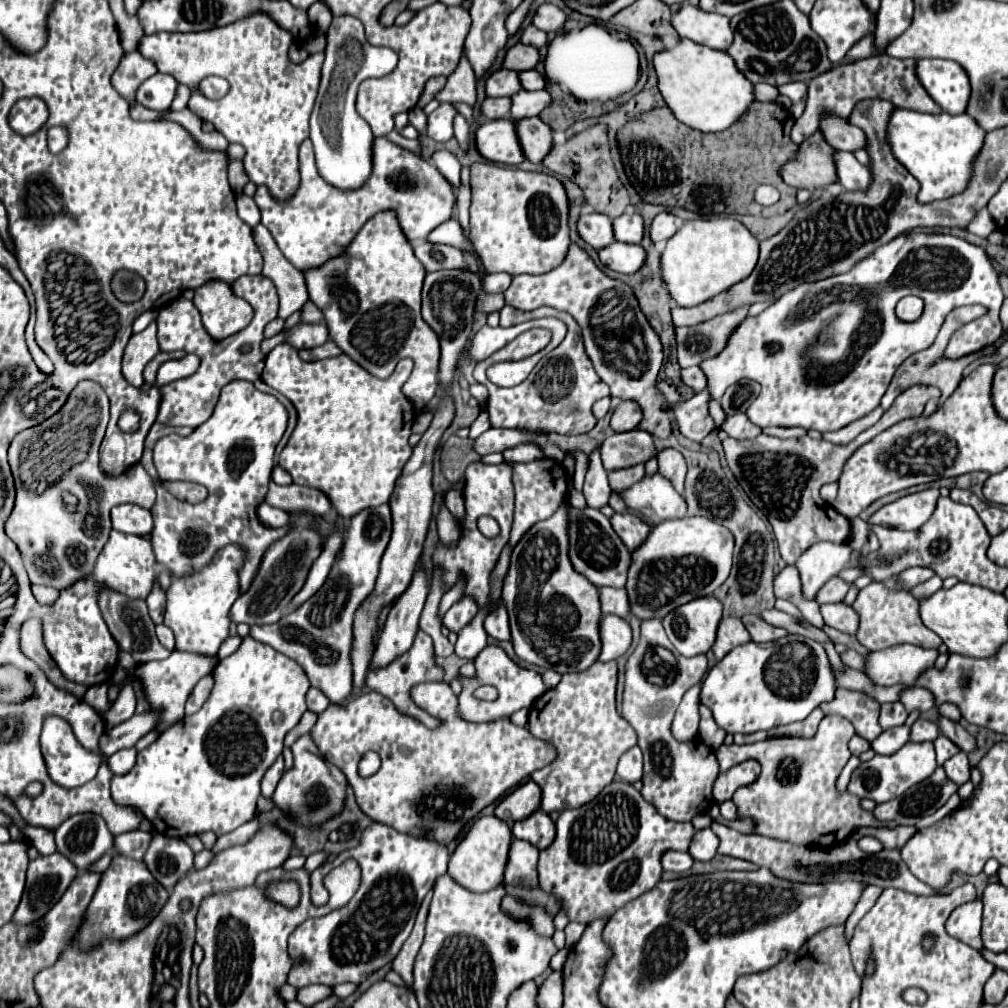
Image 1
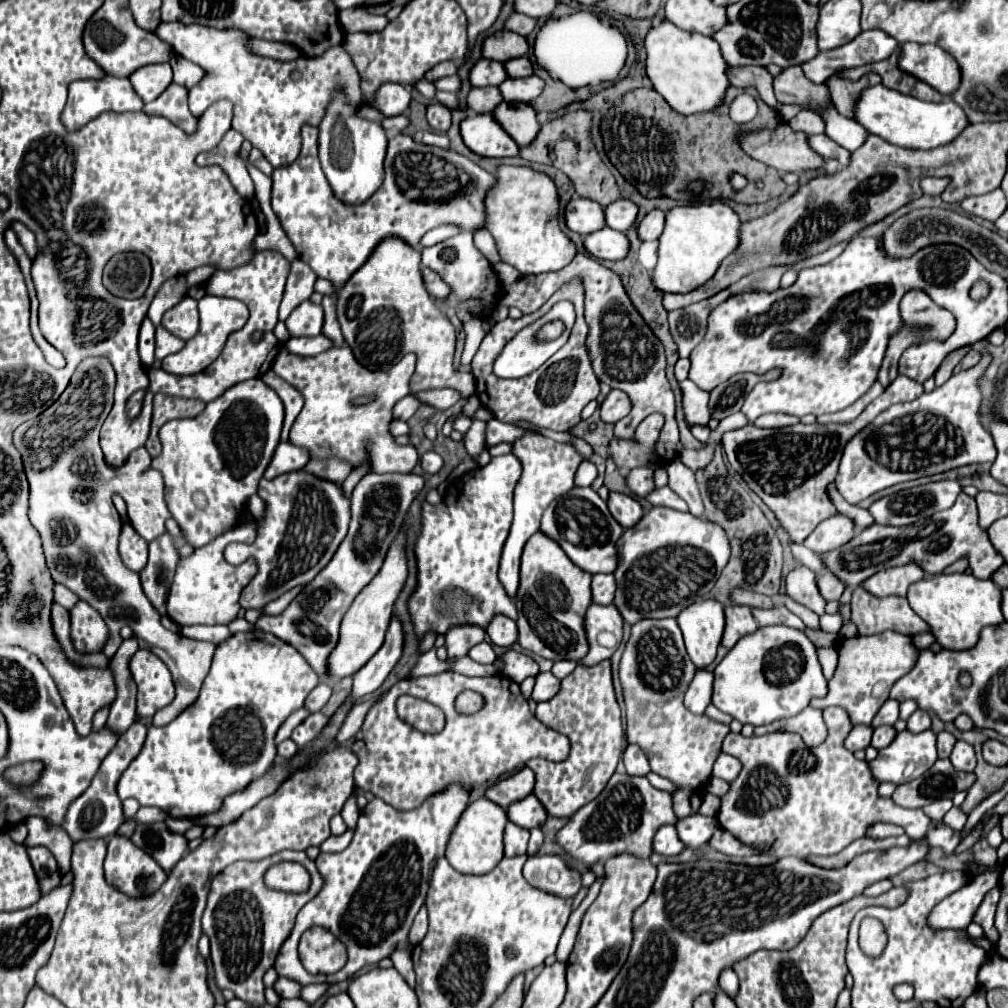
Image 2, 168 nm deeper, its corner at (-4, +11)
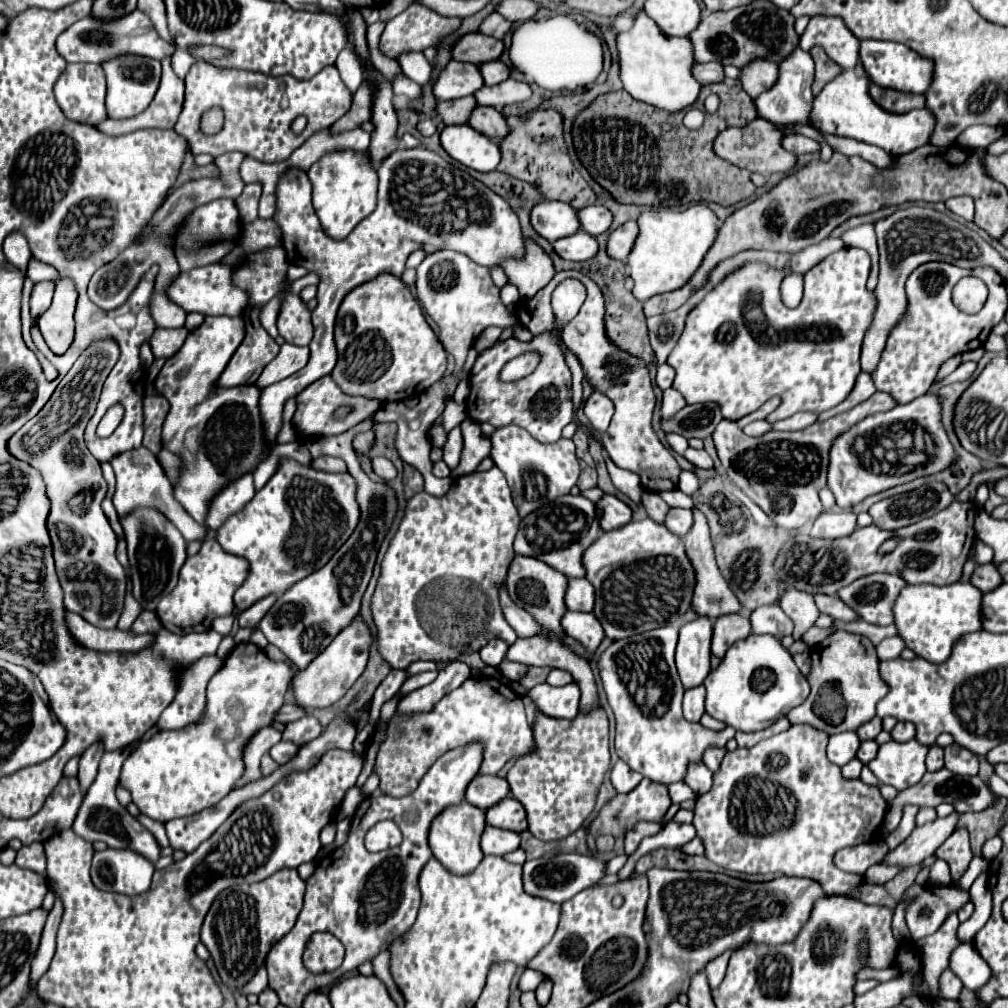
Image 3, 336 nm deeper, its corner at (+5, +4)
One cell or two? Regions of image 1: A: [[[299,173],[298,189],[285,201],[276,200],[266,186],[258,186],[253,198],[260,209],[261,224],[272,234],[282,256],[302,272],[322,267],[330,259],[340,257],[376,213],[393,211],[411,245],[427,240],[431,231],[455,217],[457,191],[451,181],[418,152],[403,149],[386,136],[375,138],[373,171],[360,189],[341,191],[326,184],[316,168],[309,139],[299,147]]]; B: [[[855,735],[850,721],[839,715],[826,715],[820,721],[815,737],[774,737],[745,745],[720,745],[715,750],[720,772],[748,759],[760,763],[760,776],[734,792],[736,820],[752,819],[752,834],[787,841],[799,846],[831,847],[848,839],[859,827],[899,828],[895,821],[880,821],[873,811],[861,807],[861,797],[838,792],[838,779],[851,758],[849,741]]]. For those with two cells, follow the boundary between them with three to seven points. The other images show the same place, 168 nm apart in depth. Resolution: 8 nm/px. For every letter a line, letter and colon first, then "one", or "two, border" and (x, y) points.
A: one
B: one

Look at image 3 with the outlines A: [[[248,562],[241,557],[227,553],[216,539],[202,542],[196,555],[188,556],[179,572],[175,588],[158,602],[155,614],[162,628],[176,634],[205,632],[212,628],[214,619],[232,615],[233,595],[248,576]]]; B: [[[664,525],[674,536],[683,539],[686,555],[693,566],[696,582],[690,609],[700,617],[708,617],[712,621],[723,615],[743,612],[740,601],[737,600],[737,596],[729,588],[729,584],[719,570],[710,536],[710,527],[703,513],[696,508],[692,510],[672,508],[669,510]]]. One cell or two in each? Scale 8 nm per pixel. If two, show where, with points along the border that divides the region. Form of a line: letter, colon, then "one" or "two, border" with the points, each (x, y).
A: one
B: two, border (692, 510), (692, 525), (687, 534), (682, 538)

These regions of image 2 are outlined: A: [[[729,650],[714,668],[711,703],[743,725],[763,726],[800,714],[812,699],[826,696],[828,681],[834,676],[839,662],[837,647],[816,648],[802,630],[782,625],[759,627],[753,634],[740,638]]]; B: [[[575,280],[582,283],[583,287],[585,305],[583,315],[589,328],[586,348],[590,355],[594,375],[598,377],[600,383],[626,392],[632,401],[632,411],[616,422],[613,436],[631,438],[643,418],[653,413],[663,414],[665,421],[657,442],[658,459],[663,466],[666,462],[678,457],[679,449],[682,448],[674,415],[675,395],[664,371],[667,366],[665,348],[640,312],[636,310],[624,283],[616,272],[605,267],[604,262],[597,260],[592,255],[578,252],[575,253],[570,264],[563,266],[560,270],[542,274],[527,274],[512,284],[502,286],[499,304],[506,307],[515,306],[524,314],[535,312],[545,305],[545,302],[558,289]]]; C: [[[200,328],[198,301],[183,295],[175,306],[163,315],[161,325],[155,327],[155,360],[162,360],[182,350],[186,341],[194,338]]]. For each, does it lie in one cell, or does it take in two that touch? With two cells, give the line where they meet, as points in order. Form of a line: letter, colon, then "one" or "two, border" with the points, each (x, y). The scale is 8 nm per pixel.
A: two, border (817, 648), (818, 661), (823, 676), (827, 681)
B: one
C: two, border (161, 325), (173, 333), (185, 341)

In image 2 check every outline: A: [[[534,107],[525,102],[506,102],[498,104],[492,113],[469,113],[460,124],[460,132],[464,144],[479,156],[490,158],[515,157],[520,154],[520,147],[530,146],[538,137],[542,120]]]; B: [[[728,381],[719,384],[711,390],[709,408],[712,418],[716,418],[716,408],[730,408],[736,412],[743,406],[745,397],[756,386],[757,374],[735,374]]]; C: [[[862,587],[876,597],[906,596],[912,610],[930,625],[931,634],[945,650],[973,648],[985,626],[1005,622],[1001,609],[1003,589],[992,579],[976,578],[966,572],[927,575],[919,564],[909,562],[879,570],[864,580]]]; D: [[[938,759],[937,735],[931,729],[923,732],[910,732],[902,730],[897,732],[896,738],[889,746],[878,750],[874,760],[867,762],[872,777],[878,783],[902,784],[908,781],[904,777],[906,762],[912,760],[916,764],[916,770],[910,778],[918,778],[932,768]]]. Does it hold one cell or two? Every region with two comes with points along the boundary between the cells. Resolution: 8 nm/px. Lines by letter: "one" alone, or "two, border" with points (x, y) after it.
A: two, border (492, 113), (501, 127), (521, 146)
B: one
C: two, border (926, 574), (906, 590), (906, 595)
D: one

